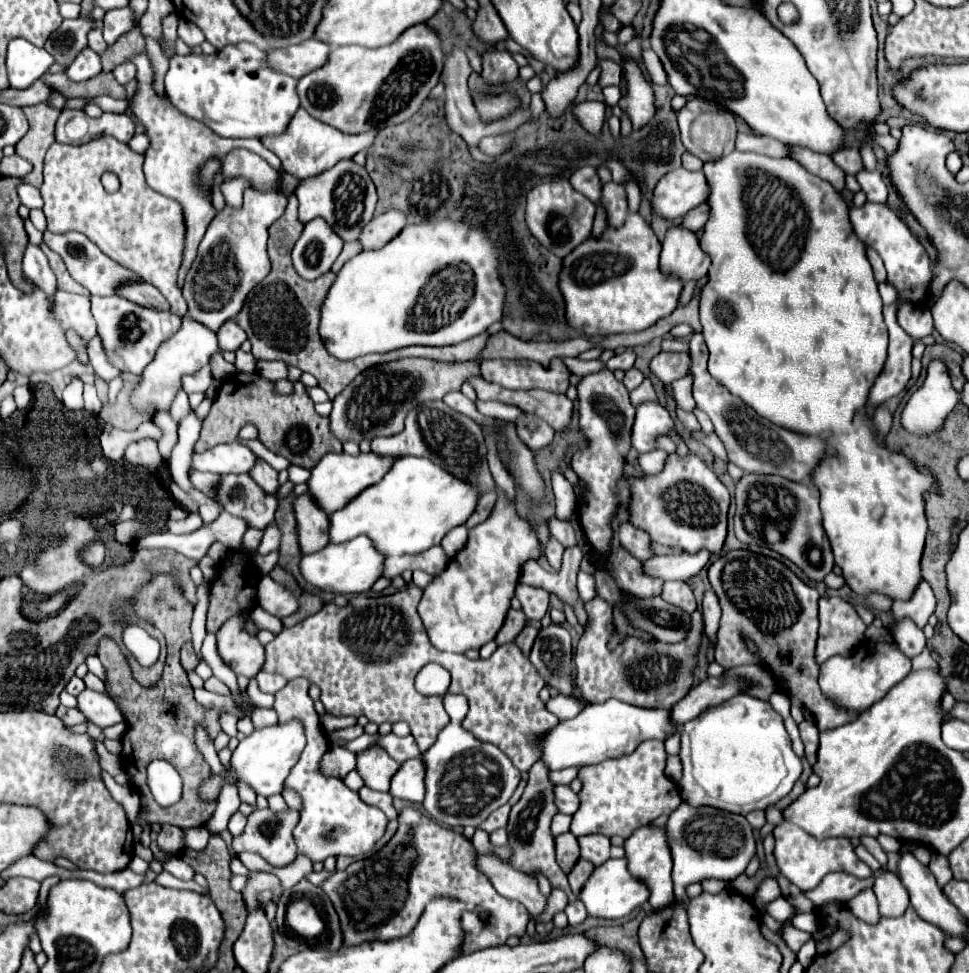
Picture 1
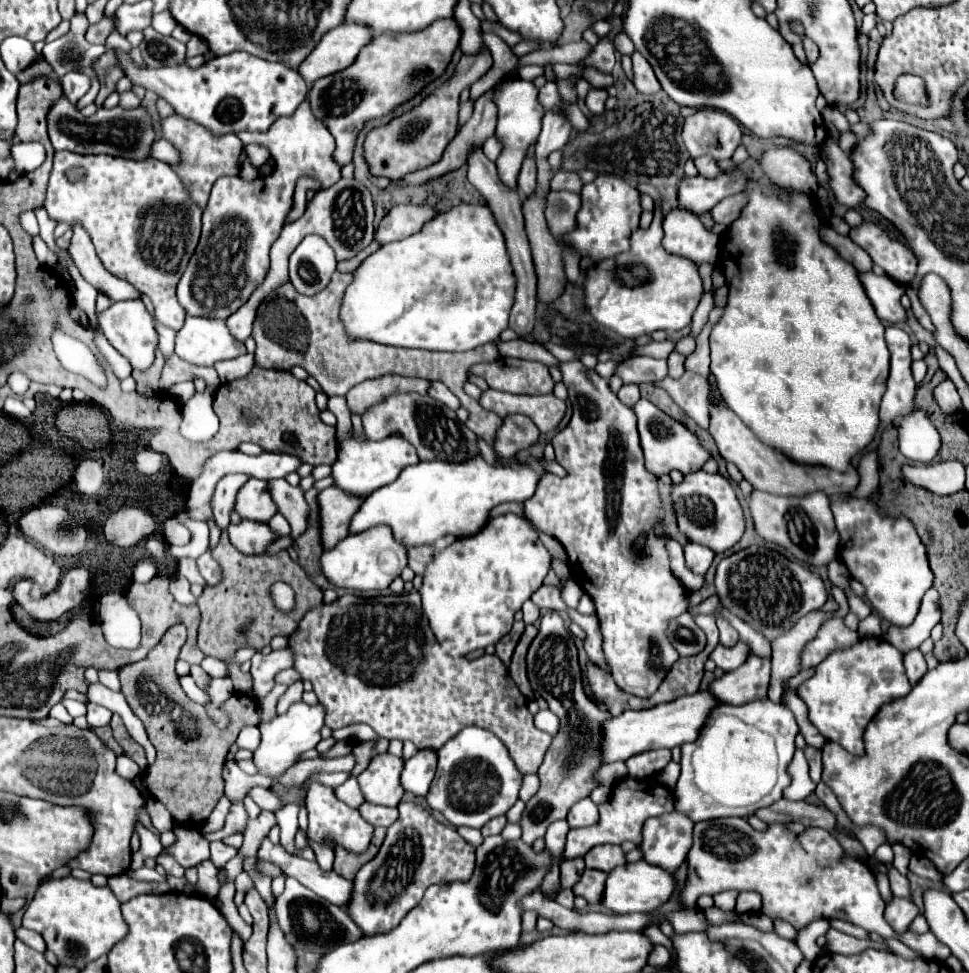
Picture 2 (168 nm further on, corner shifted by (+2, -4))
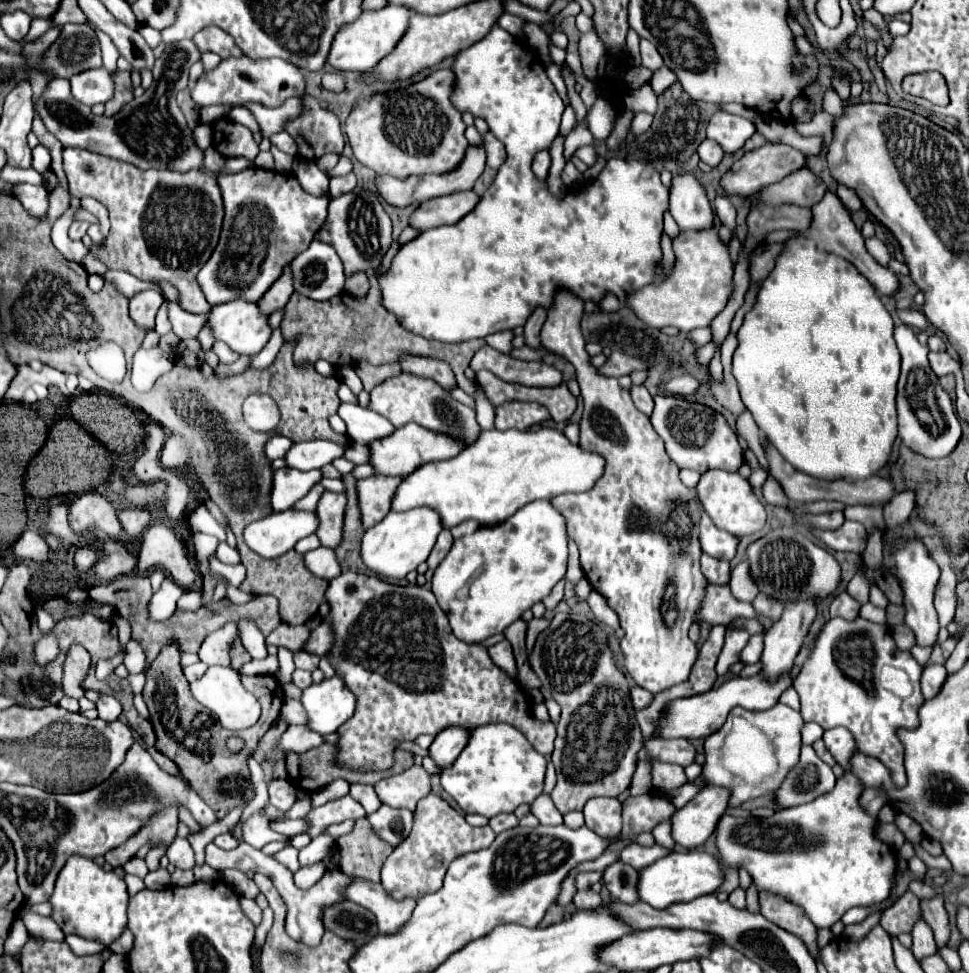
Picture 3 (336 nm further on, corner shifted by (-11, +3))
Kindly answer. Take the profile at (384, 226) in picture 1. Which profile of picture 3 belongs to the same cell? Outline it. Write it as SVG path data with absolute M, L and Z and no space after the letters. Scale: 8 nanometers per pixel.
M459 191L443 197L433 197L429 201L423 201L423 205L419 205L411 213L409 227L413 227L415 231L427 231L431 227L457 223L475 207L477 201L479 195L473 191Z

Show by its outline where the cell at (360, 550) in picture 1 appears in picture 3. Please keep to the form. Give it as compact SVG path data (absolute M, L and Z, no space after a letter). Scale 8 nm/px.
M419 507L403 513L391 511L383 521L379 521L379 525L363 533L361 559L375 575L381 575L387 579L403 579L409 571L417 569L417 565L429 557L439 531L441 531L439 515L431 509Z

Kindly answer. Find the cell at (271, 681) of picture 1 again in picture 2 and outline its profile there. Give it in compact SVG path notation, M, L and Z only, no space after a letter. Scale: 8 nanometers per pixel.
M296 668L282 670L282 672L278 672L278 676L276 676L276 682L278 682L278 684L286 684L286 686L290 686L290 684L294 684L294 682L298 682L298 680L300 680L300 674L296 672Z

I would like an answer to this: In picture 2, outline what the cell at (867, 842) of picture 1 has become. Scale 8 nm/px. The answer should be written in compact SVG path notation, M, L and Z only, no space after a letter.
M890 870L890 872L888 872L888 878L890 878L890 888L892 888L894 896L912 900L912 896L910 896L910 882L908 882L906 876L902 876L898 870L896 870L896 872Z

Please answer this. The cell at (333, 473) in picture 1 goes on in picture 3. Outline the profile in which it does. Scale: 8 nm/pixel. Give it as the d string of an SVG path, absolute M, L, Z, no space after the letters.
M407 423L401 429L395 429L389 437L375 439L369 443L369 465L375 469L377 475L387 475L387 477L407 477L413 473L417 467L431 463L431 461L443 461L455 457L465 445L461 441L453 441L447 435L433 433L429 429L423 429L421 425Z

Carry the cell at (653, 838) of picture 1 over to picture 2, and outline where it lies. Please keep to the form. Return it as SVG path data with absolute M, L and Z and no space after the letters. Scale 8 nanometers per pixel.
M678 810L646 820L642 830L644 840L640 844L644 852L644 860L650 864L660 864L660 868L668 868L668 872L676 872L692 848L692 828L694 828L694 822Z

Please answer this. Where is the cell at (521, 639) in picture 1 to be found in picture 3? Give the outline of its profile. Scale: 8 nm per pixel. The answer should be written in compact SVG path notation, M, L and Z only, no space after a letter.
M533 617L533 619L529 621L529 629L527 629L527 653L531 653L537 635L539 635L543 629L547 629L547 627L549 627L549 621L543 619L543 617L541 617L541 619Z

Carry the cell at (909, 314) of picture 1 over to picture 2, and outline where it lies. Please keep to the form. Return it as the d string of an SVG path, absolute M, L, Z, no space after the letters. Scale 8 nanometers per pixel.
M858 272L858 278L878 314L884 322L906 322L906 310L900 304L904 286L892 278L876 276L874 272Z

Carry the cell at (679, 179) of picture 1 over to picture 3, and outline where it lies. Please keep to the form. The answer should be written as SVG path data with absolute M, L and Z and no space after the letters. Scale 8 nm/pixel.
M767 143L759 149L745 153L741 159L737 159L733 163L733 167L721 177L719 185L727 195L751 195L765 185L777 183L781 177L789 175L791 171L797 171L803 165L805 165L805 157L801 151L797 151L785 143Z

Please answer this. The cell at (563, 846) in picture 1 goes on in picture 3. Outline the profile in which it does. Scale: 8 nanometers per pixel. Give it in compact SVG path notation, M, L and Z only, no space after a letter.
M591 871L591 873L579 873L575 883L577 883L577 889L589 889L593 883L601 881L601 873L597 871Z

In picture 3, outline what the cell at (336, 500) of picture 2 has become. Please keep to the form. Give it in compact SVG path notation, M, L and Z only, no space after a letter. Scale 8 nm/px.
M373 475L357 481L357 499L359 499L363 529L377 525L389 513L389 501L399 481L401 477L383 477L383 475Z

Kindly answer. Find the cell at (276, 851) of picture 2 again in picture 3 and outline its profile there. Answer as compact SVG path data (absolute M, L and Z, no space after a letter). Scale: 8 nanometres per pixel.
M351 877L351 885L345 889L345 899L357 905L363 905L377 917L379 933L395 933L413 913L415 899L393 901L381 887L367 879Z

